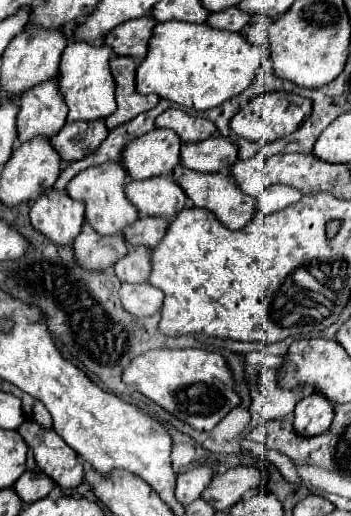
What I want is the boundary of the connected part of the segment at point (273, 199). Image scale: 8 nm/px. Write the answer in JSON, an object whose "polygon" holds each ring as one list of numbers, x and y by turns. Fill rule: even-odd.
{"polygon":[[271,185,261,196,258,196,256,210,262,214,271,214,271,212,277,212,281,208,295,204,301,197,302,194,290,186]]}

